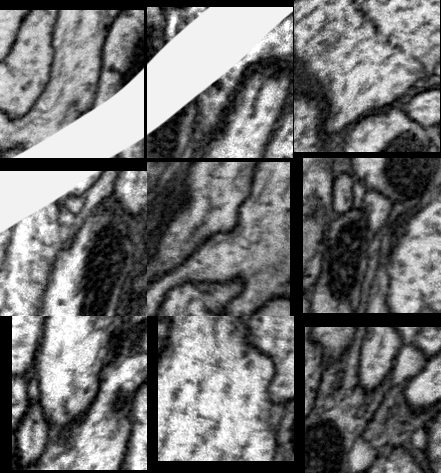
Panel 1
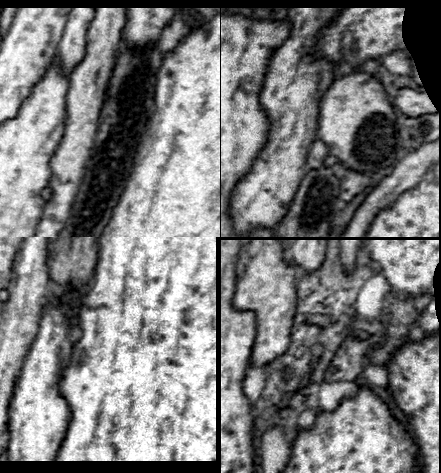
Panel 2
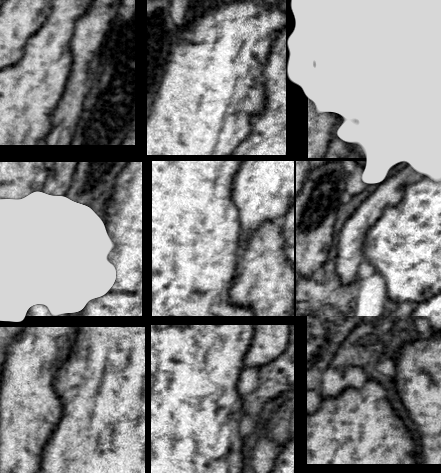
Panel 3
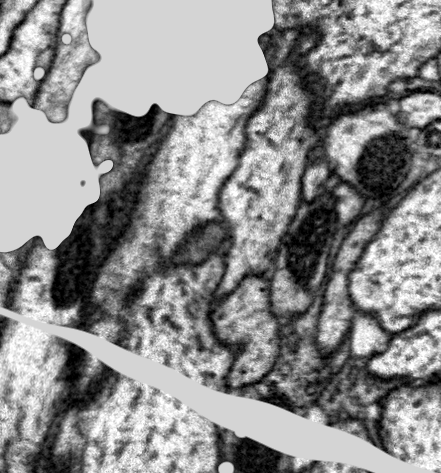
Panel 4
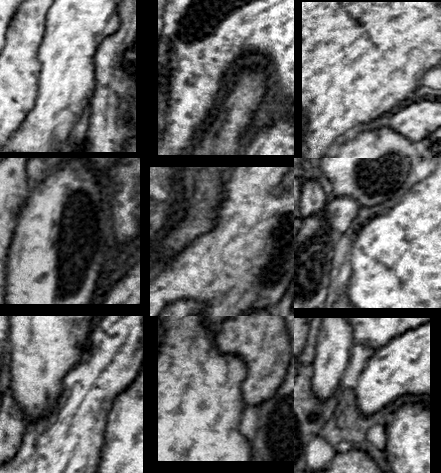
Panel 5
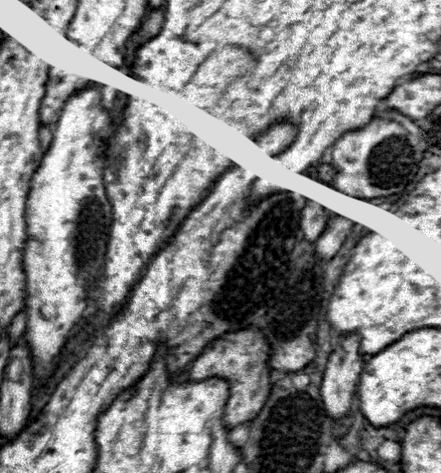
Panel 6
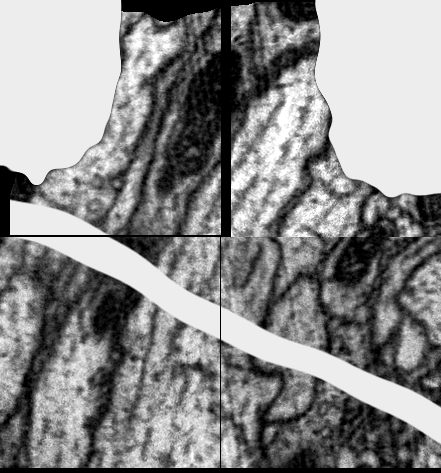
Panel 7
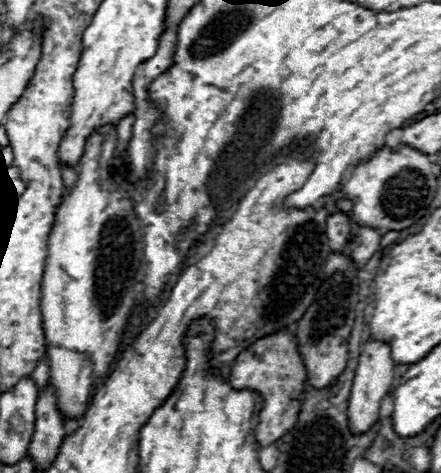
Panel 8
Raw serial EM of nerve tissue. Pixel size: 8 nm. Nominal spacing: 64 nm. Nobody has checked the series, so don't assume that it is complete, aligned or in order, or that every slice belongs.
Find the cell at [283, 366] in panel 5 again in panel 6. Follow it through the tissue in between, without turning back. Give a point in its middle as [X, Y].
[238, 357]

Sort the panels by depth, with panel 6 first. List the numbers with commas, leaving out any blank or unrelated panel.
6, 8, 5, 1, 4, 7, 3, 2

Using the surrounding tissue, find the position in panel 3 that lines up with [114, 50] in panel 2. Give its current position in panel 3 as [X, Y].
[119, 6]

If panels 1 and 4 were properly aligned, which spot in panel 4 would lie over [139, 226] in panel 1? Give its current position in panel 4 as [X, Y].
[115, 196]

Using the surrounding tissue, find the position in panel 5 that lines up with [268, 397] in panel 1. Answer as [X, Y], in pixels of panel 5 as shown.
[244, 392]

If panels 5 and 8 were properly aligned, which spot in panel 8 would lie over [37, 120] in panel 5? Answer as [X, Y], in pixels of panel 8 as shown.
[74, 146]

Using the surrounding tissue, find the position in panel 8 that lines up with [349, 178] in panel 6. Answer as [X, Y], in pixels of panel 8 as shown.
[361, 214]

